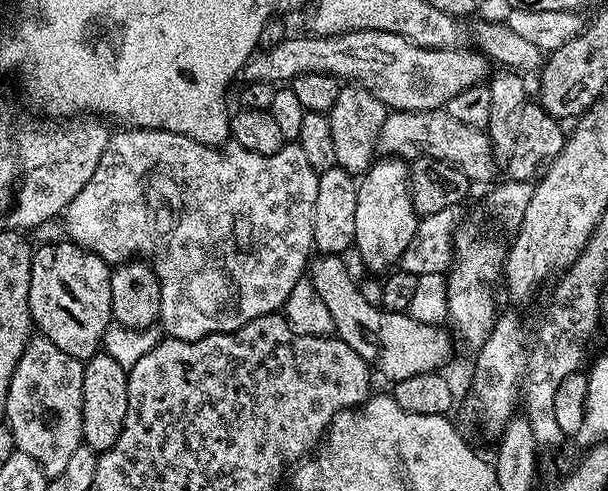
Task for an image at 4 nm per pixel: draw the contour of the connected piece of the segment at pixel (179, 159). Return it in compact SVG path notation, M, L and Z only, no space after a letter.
M126 127L123 133L115 132L110 142L104 147L92 177L78 195L61 214L60 225L65 236L82 249L94 253L104 259L107 265L121 265L123 261L141 259L154 269L160 289L160 325L163 325L169 336L181 341L195 341L213 333L235 333L240 327L252 323L252 319L260 319L269 313L278 313L290 299L290 293L296 283L303 280L308 269L308 262L314 249L314 232L312 219L316 219L316 187L319 170L308 163L308 158L297 143L286 143L276 155L256 155L256 151L248 151L233 143L221 149L205 145L185 137L179 133L169 133L163 129L135 129Z

